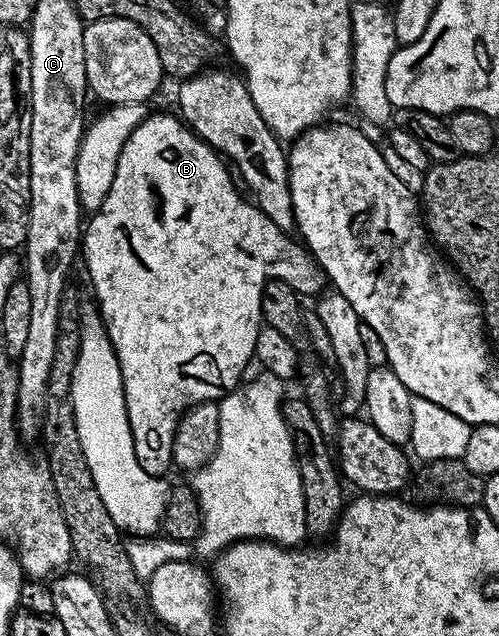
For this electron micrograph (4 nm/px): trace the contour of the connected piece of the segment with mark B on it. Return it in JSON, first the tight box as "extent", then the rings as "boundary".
{"extent":[83,114,291,477],"boundary":[[[146,114],[145,119],[127,137],[123,145],[123,153],[119,153],[119,165],[115,165],[115,181],[107,193],[101,207],[96,208],[97,215],[88,216],[87,226],[83,231],[83,263],[89,270],[89,279],[93,282],[93,291],[97,294],[96,306],[99,308],[101,322],[105,325],[105,332],[117,364],[121,370],[123,393],[125,394],[125,408],[129,418],[131,437],[135,445],[135,457],[139,461],[142,471],[158,477],[164,476],[165,470],[173,467],[173,442],[177,432],[177,422],[182,414],[190,407],[199,403],[220,401],[230,395],[235,388],[241,386],[246,378],[245,366],[254,362],[257,354],[257,334],[261,331],[261,298],[265,284],[270,282],[269,271],[281,271],[285,263],[281,258],[285,255],[285,242],[291,239],[290,232],[279,229],[271,217],[267,217],[257,204],[248,198],[241,199],[237,192],[238,184],[227,166],[226,160],[218,155],[213,148],[208,147],[200,139],[193,128],[186,125],[176,114],[153,115]]]}

